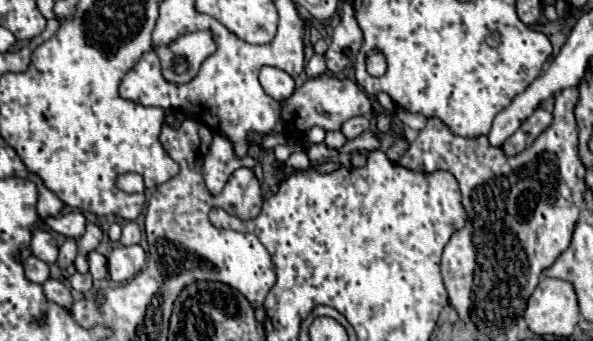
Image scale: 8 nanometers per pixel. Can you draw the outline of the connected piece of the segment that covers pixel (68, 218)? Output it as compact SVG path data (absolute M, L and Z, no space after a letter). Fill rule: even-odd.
M69 212L46 219L46 225L66 237L79 239L85 232L86 219L81 212ZM80 233L80 235L78 235Z

